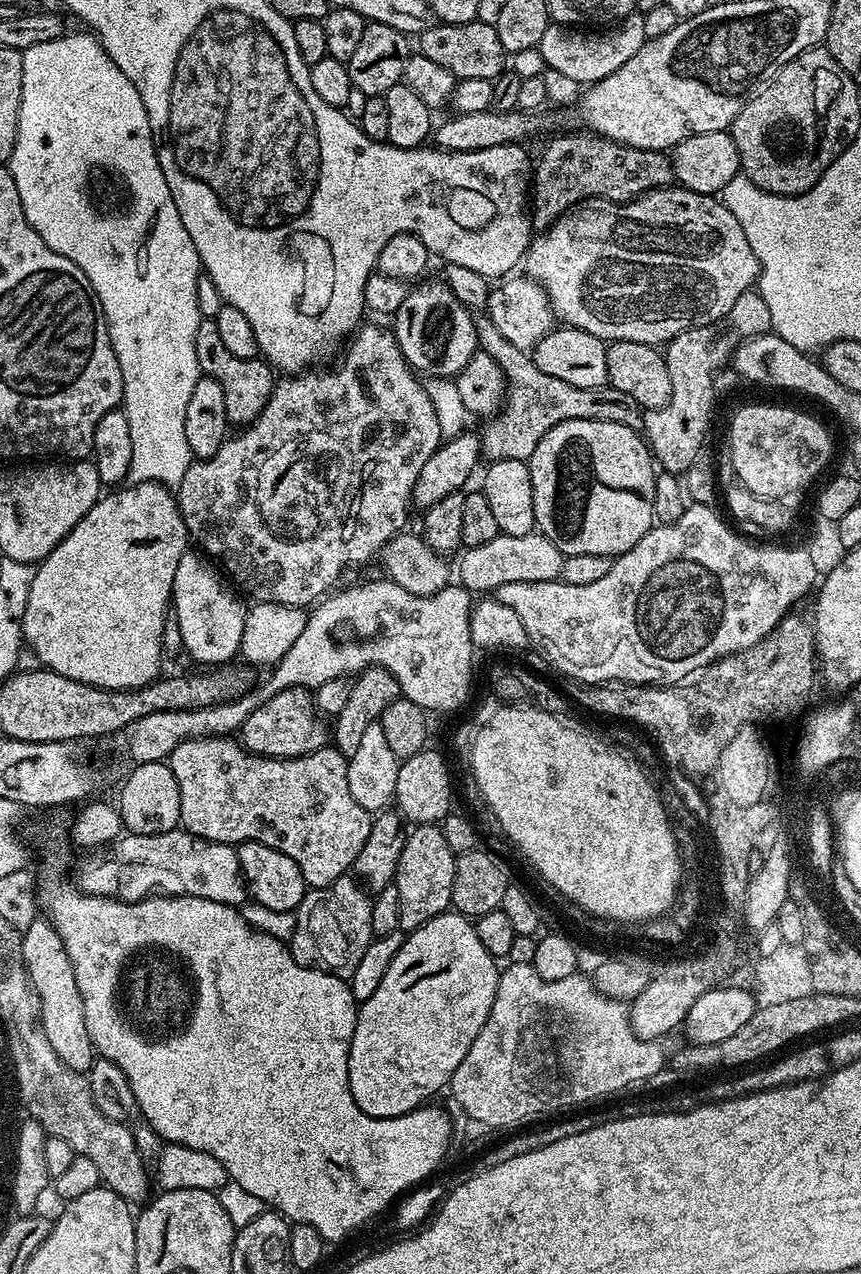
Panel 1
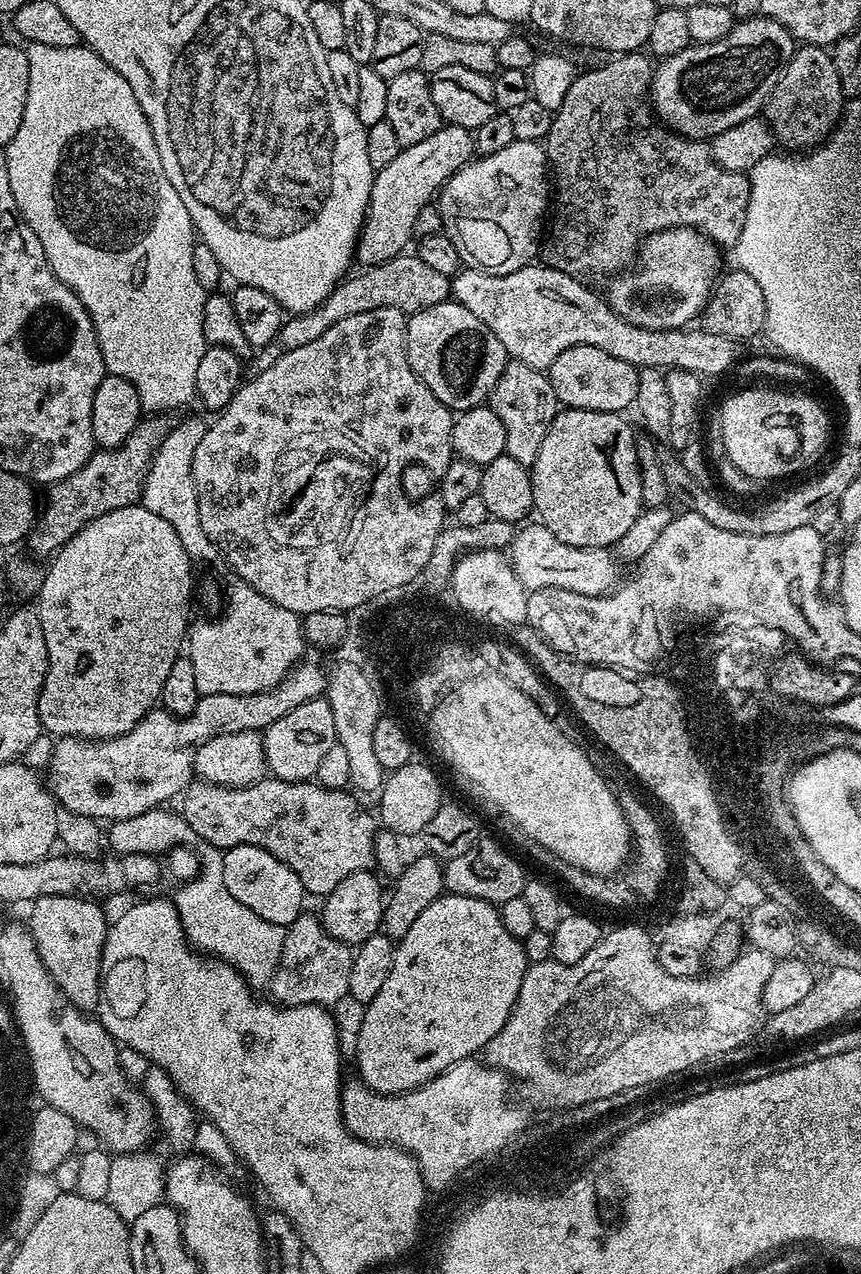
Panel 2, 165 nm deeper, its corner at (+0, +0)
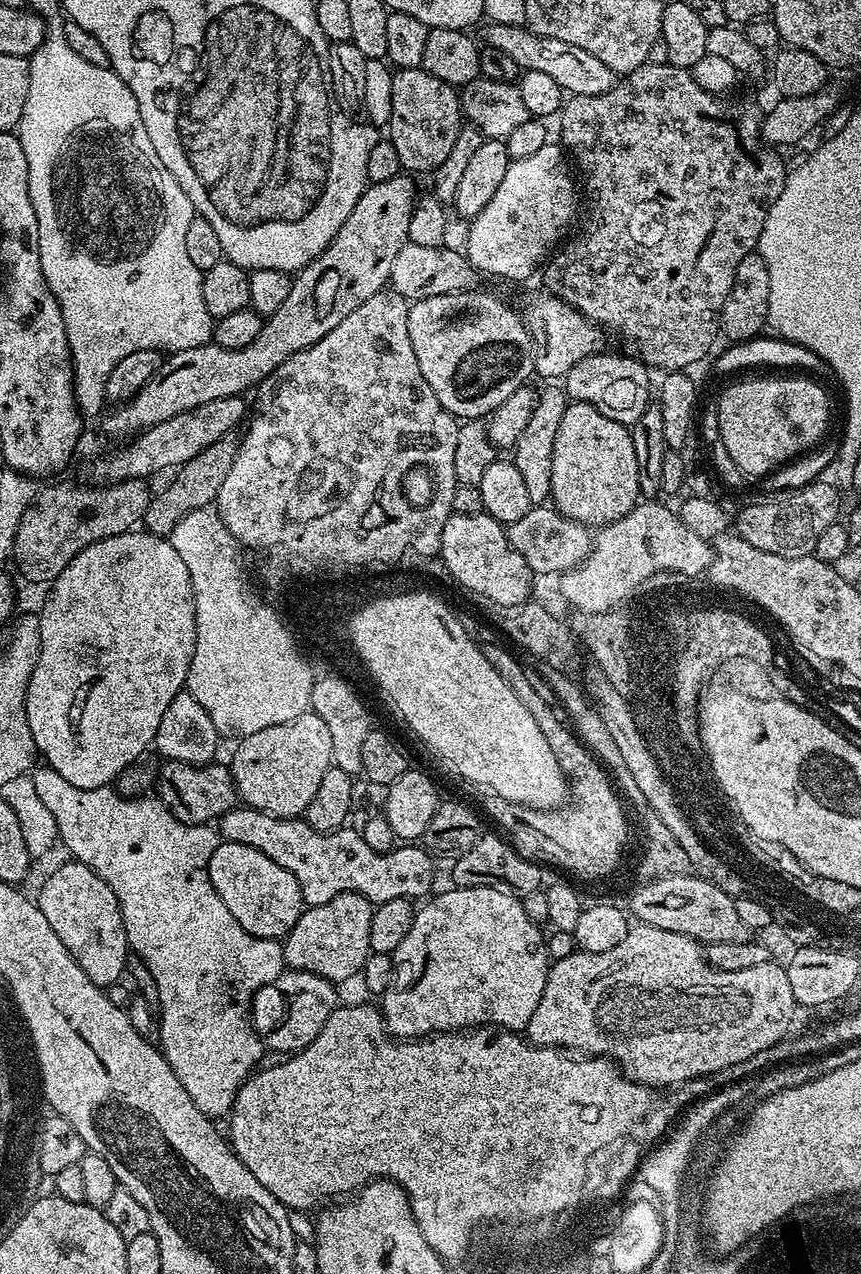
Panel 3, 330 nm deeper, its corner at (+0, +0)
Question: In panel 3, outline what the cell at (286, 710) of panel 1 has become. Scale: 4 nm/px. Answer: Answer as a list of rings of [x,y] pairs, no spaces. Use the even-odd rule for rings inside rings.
[[[165,759],[160,768],[160,776],[155,777],[154,792],[162,803],[178,818],[187,824],[207,824],[237,807],[236,784],[227,763],[211,762],[203,766],[184,764],[182,761]]]

